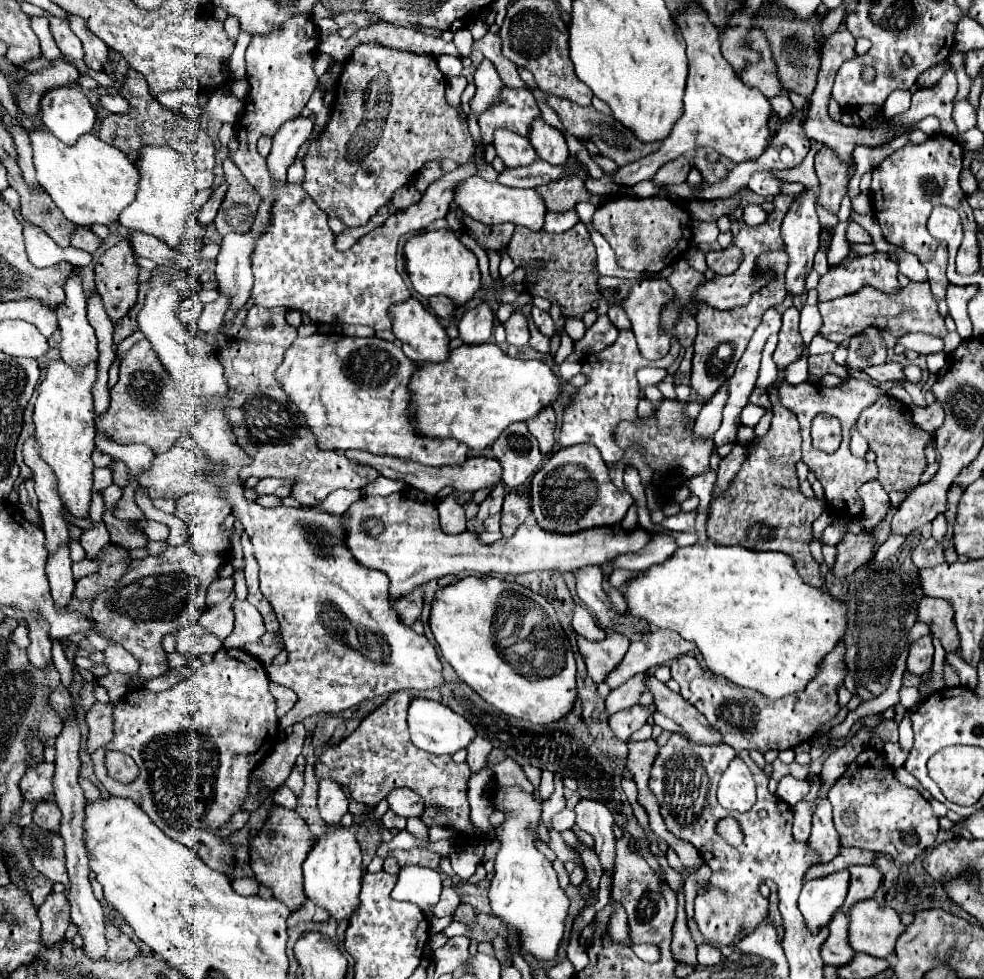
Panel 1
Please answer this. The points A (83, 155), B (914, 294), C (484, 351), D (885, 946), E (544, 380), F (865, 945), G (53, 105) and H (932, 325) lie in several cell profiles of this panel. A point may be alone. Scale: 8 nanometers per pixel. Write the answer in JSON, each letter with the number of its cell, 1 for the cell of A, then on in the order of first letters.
{"A":1,"B":2,"C":3,"D":4,"E":3,"F":4,"G":5,"H":2}

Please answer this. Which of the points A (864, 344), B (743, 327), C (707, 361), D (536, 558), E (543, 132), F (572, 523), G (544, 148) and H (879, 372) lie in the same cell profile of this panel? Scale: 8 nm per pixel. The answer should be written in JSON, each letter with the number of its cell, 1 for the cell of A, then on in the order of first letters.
{"A":1,"B":2,"C":2,"D":3,"E":4,"F":5,"G":4,"H":6}

